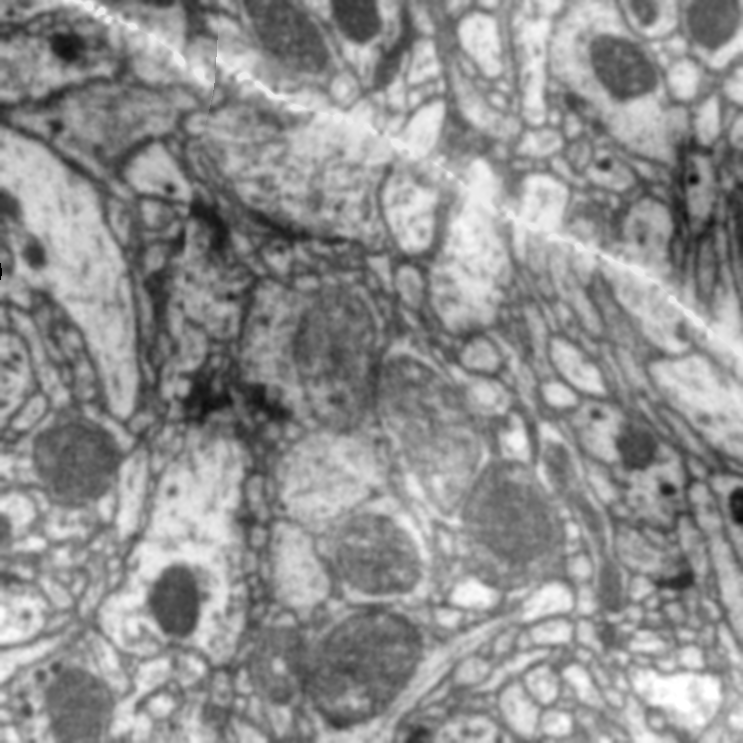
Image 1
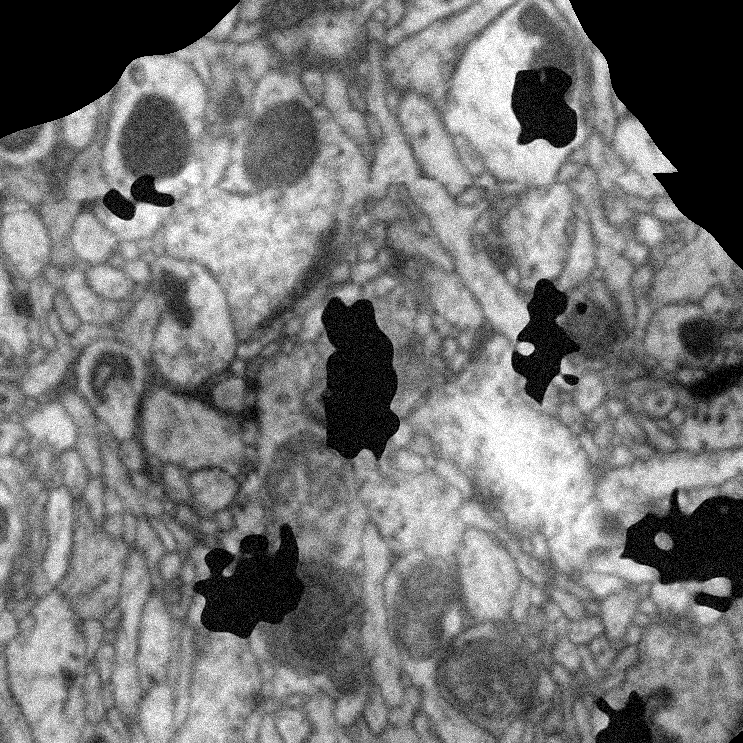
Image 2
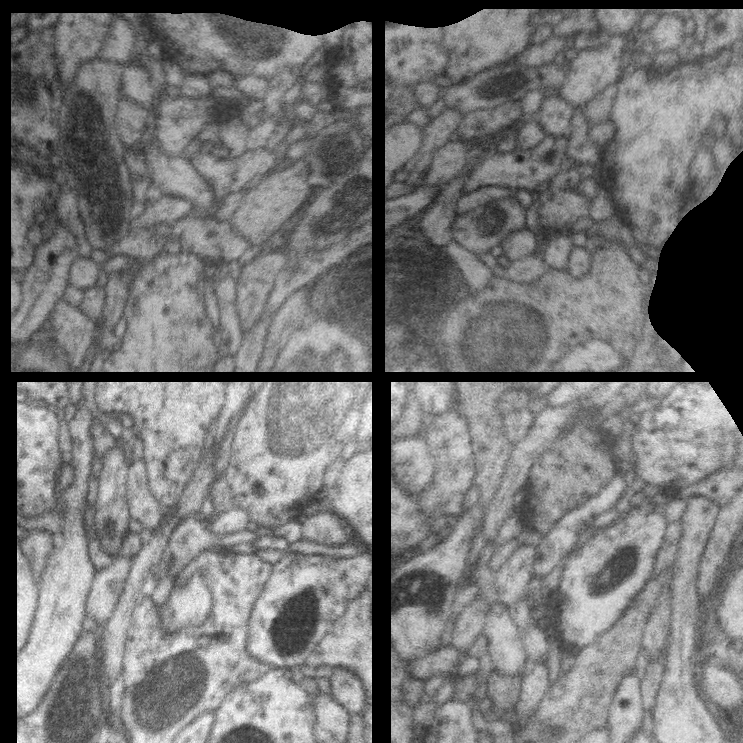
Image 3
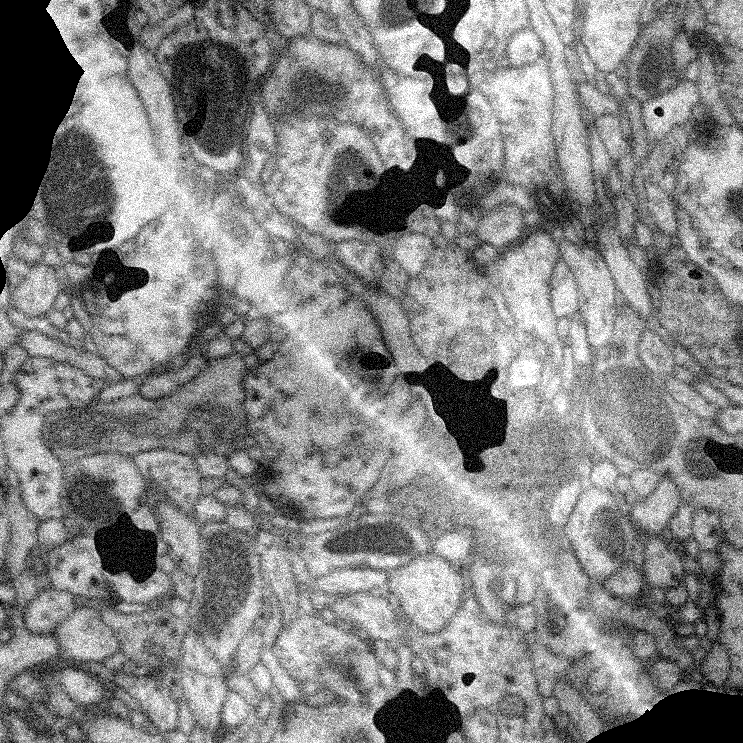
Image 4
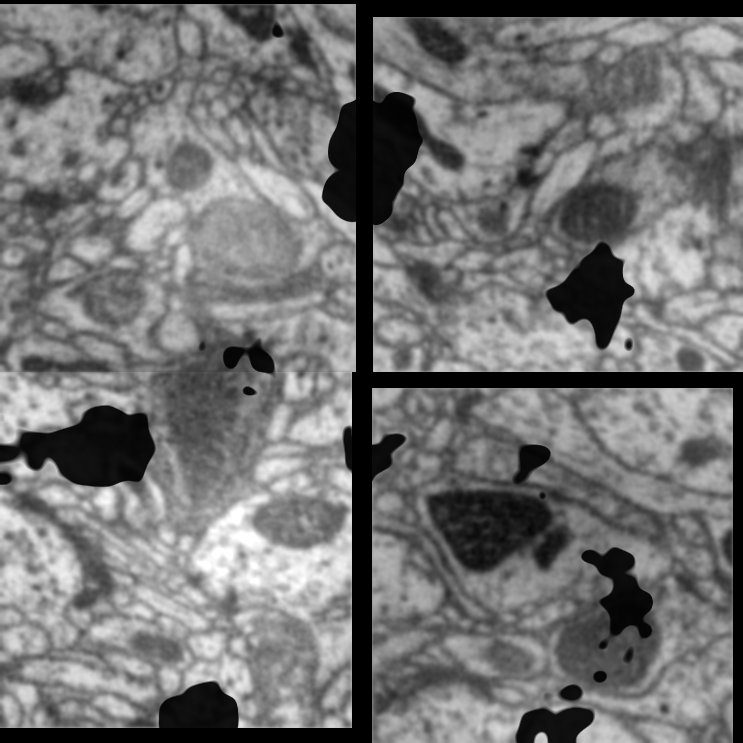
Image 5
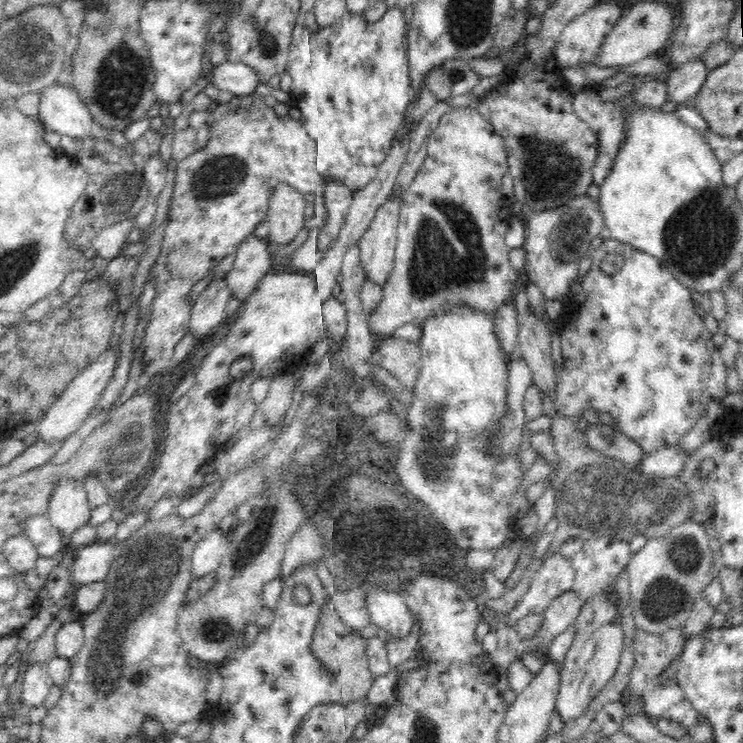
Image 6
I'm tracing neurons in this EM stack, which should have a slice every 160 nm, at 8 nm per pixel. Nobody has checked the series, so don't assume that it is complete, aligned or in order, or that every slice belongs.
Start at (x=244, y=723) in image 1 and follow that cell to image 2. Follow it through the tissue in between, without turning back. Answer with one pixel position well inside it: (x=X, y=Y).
(x=619, y=611)

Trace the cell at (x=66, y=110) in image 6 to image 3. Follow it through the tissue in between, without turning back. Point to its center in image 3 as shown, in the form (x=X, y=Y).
(x=506, y=650)

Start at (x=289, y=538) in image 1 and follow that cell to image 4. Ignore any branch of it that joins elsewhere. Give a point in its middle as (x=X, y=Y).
(x=430, y=590)

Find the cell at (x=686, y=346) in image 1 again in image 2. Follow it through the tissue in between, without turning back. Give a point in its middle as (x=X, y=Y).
(x=59, y=509)

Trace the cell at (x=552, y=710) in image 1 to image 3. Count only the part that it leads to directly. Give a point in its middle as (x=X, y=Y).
(x=554, y=114)

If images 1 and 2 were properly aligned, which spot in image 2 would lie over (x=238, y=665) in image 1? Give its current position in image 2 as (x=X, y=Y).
(x=581, y=610)

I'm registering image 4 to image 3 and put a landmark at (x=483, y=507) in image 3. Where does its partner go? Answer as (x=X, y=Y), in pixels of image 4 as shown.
(x=615, y=263)

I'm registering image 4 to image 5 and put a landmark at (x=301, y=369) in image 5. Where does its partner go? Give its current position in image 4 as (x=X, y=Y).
(x=528, y=370)

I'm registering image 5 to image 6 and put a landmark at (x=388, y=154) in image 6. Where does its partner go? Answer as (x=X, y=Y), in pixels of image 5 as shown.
(x=605, y=468)

